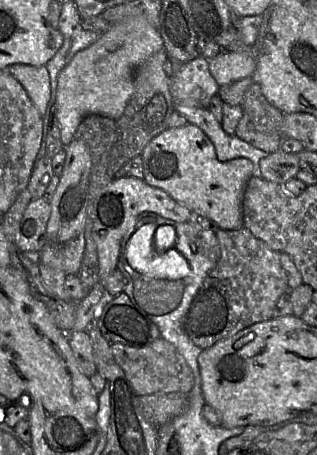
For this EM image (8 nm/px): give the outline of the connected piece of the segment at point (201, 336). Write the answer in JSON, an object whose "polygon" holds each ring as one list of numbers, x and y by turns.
{"polygon":[[219,229,220,258,209,272,184,316,183,327,202,350,256,323,270,320,278,299,288,293,288,278,279,254,248,229]]}

